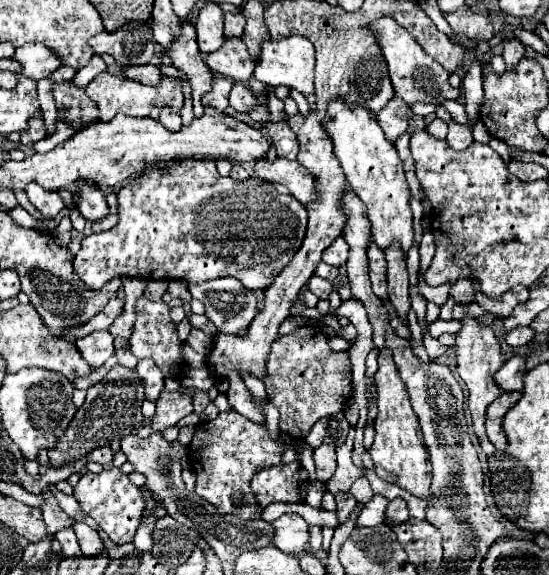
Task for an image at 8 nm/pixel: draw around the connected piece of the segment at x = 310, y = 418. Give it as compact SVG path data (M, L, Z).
M304 326L278 338L266 358L266 392L280 412L280 430L302 440L324 416L342 412L352 398L352 364L348 352L334 352L316 326Z

